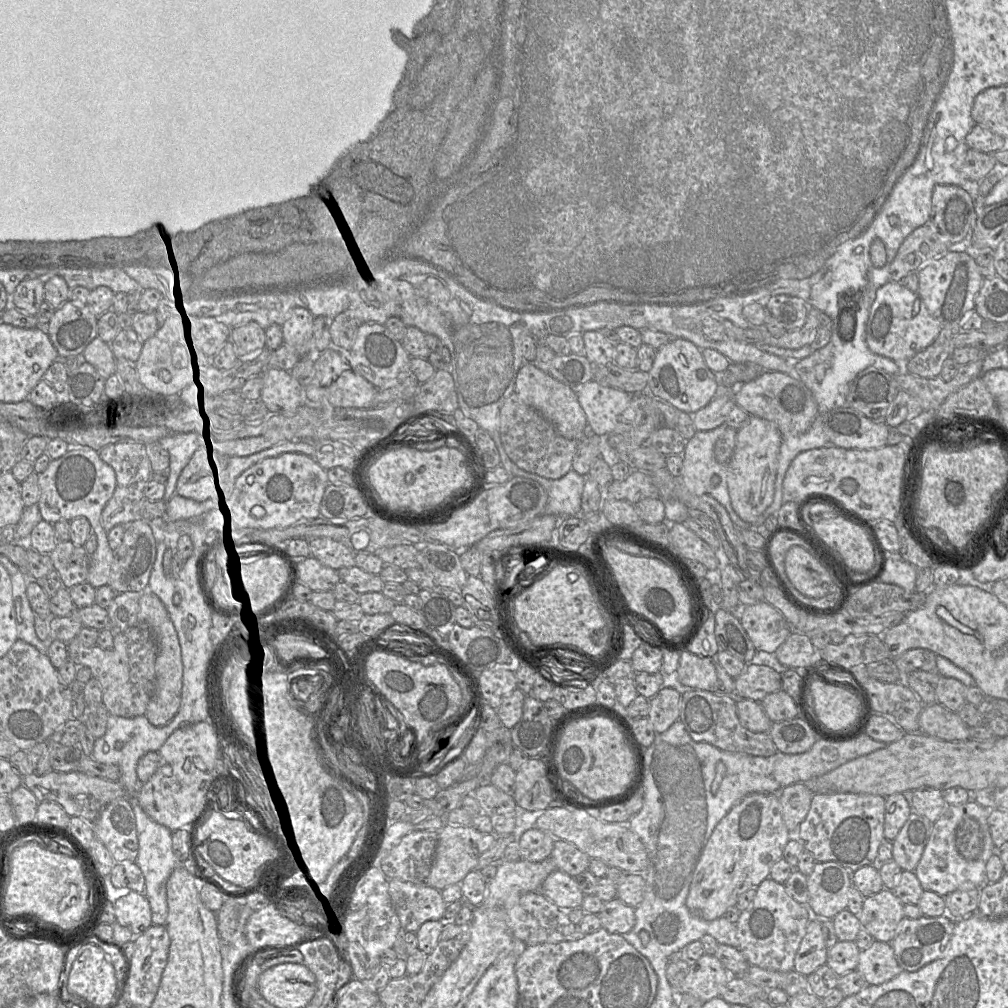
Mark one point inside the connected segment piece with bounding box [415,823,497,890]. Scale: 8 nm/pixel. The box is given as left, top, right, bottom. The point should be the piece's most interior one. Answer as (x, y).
(459, 847)

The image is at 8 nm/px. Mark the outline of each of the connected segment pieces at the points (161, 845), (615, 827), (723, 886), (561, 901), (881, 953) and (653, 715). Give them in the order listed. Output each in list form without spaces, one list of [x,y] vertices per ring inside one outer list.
[[[132,802],[139,843],[135,863],[145,878],[145,896],[149,901],[153,925],[165,925],[168,916],[167,881],[177,866],[177,858],[172,847],[172,831],[152,820],[138,802]]]
[[[564,805],[544,810],[535,827],[549,833],[555,839],[574,844],[591,859],[599,859],[609,867],[616,867],[627,873],[643,872],[649,867],[647,849],[628,824],[607,823],[588,811]]]
[[[754,792],[737,801],[715,827],[694,872],[686,898],[686,906],[690,913],[705,921],[722,917],[728,908],[736,905],[742,893],[757,888],[764,879],[769,878],[772,866],[783,858],[784,849],[791,837],[792,834],[782,819],[777,793]]]
[[[558,869],[548,875],[539,892],[562,909],[581,907],[585,896],[575,877]]]
[[[876,940],[867,950],[860,951],[856,970],[863,975],[869,985],[883,984],[902,972],[891,944]]]
[[[661,688],[650,699],[648,717],[657,733],[666,731],[679,719],[682,694],[674,688]]]

